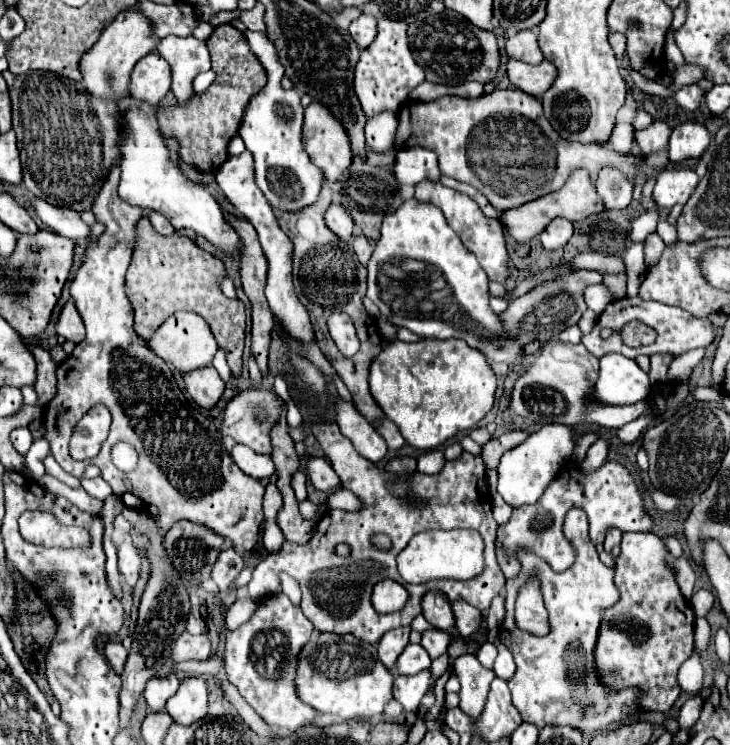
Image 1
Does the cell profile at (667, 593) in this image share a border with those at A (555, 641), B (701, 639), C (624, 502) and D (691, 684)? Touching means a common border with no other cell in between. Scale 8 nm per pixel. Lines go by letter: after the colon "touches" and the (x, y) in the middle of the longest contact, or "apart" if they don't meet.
A: touches (596, 642)
B: touches (693, 633)
C: touches (637, 531)
D: touches (679, 669)

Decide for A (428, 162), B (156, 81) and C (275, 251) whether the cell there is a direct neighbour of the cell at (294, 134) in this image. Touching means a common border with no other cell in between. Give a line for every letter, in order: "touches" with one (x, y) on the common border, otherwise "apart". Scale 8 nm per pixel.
A: apart
B: apart
C: touches (256, 182)

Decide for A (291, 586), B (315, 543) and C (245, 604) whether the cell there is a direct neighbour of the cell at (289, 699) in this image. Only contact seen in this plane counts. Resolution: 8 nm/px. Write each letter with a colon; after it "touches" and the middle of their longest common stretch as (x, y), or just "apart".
A: touches (288, 598)
B: touches (307, 617)
C: touches (248, 618)

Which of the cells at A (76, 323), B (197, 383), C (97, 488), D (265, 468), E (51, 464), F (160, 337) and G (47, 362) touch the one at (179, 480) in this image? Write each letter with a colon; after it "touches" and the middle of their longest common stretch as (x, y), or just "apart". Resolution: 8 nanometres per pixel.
A: touches (81, 318)
B: touches (194, 404)
C: touches (108, 484)
D: touches (240, 468)
E: touches (62, 467)
F: touches (158, 356)
G: touches (56, 387)

